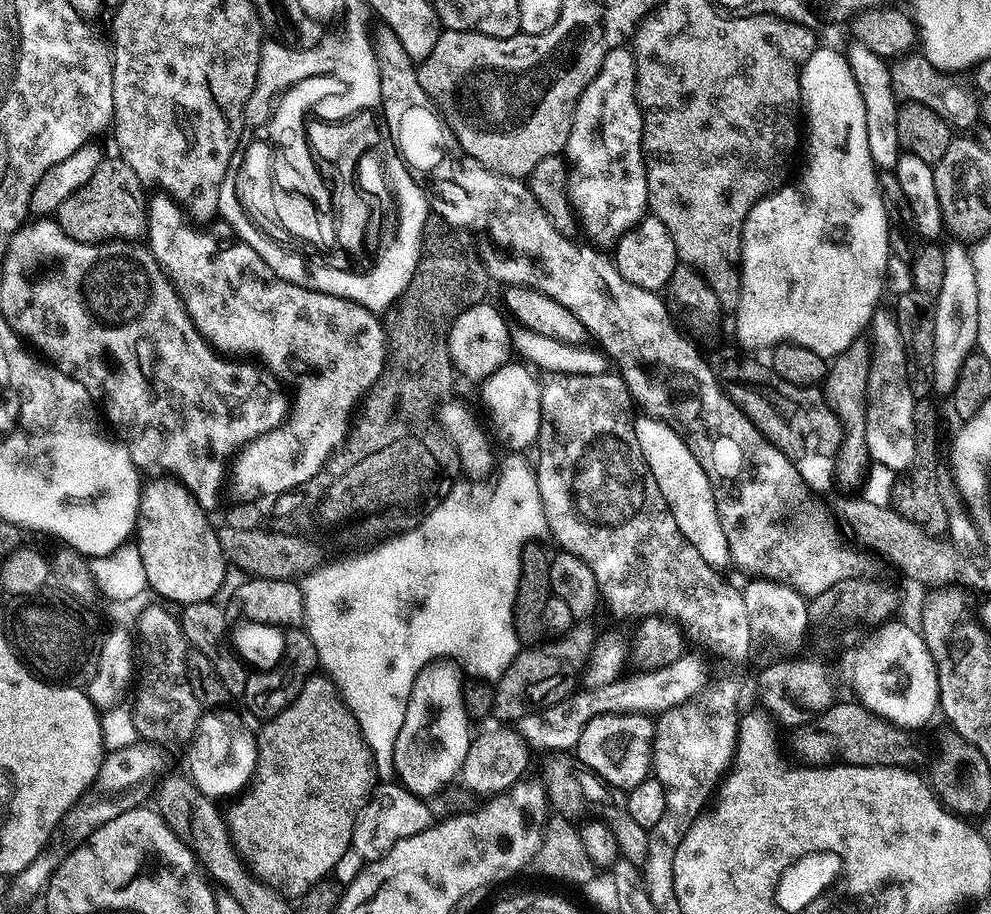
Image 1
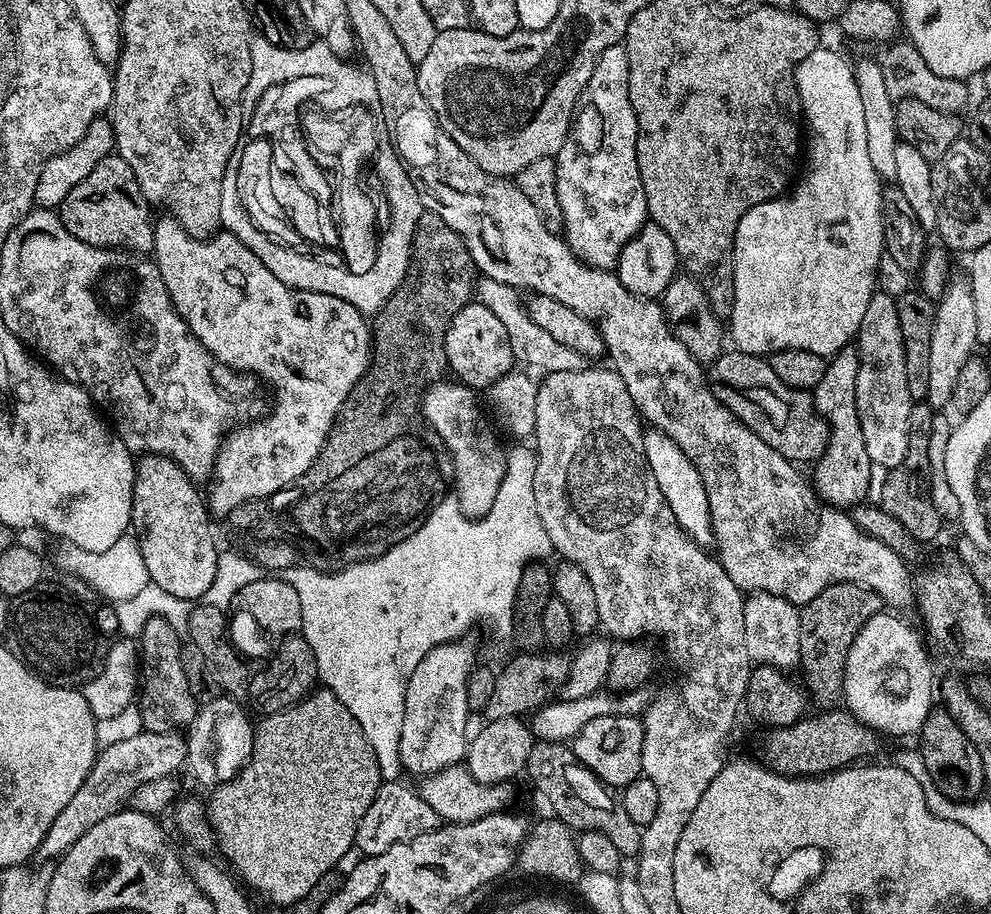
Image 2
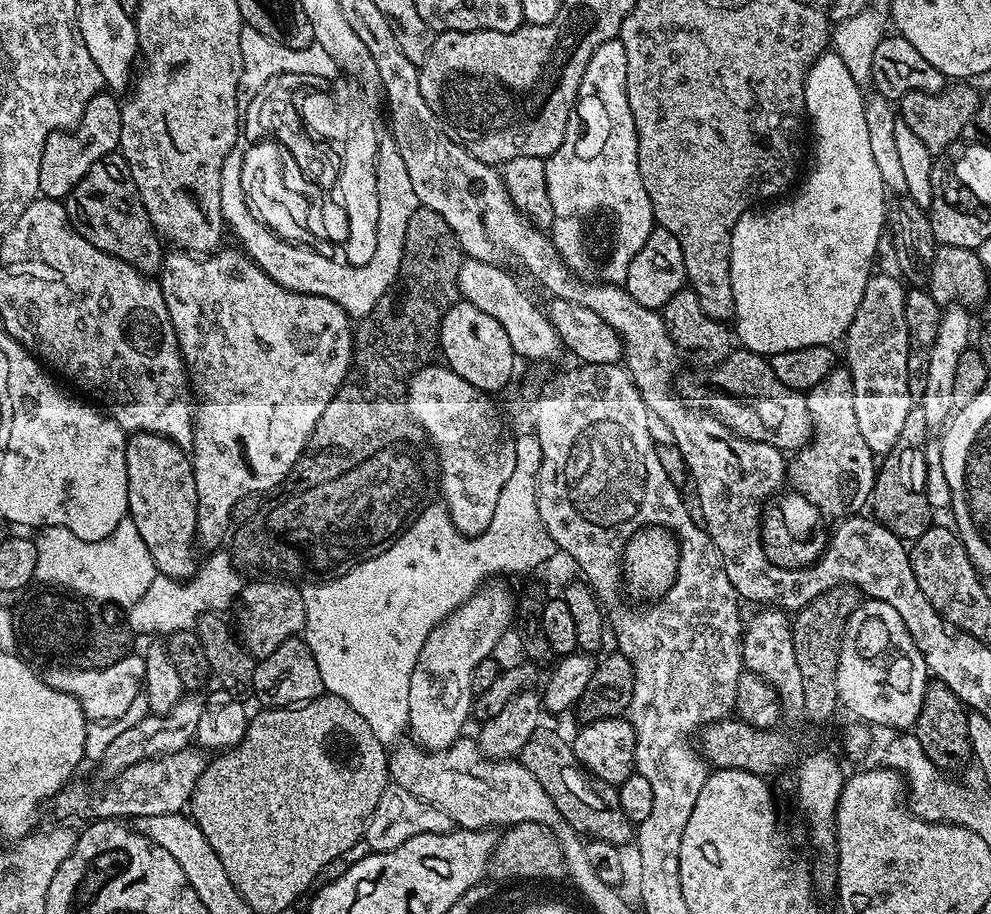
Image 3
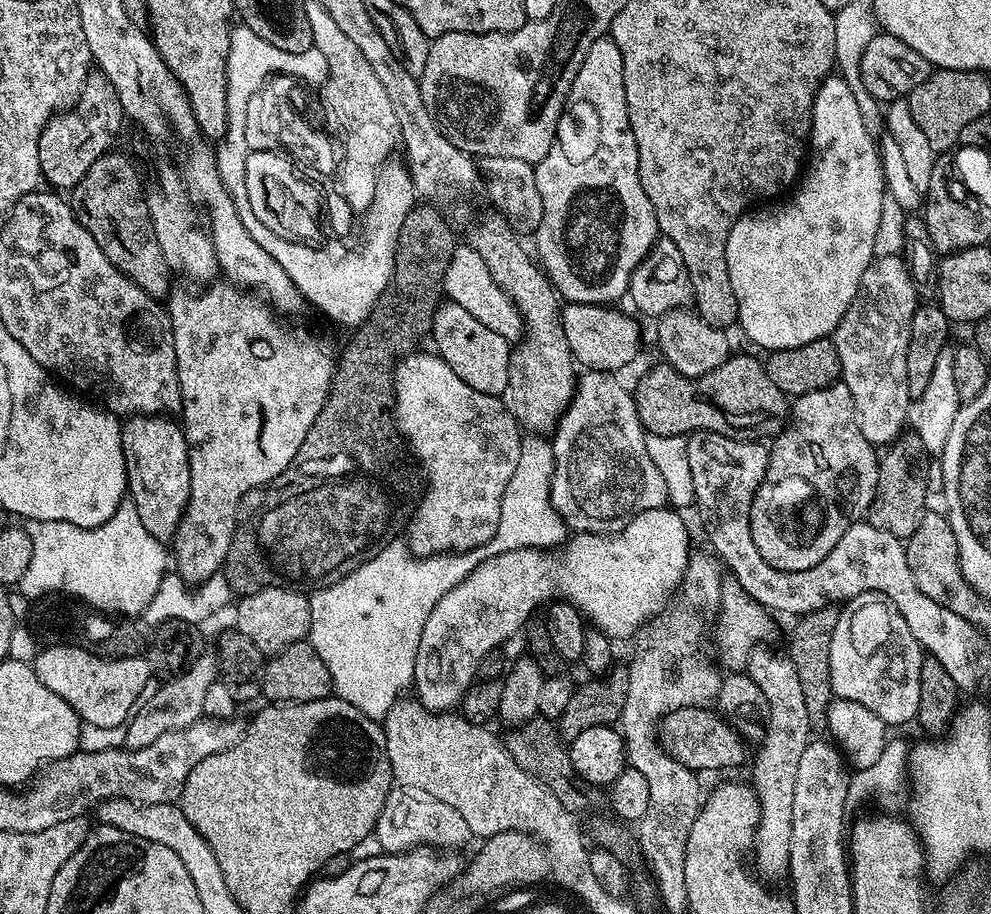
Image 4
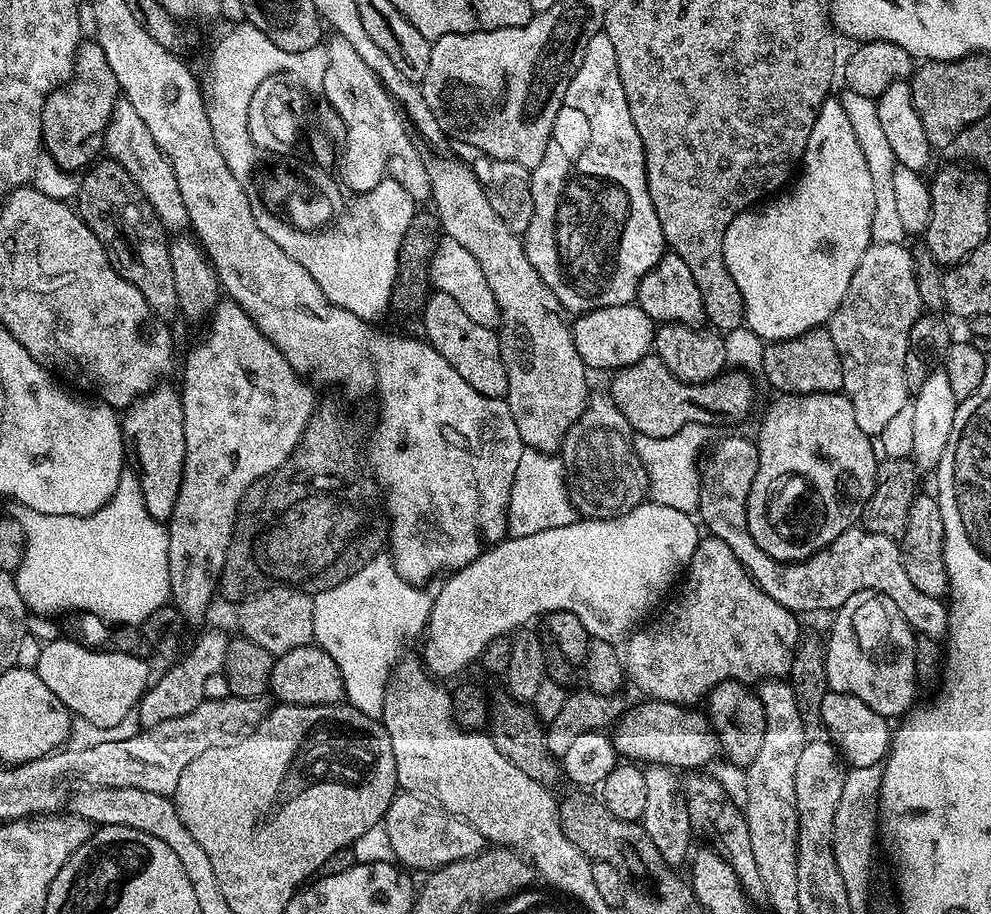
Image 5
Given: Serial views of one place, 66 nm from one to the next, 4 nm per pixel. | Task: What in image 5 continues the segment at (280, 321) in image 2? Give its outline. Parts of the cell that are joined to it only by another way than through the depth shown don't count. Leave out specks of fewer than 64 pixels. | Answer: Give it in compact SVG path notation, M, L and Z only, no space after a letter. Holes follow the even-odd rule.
M227 298L221 299L206 327L204 337L189 350L178 383L184 407L186 458L178 502L174 502L172 517L166 521L170 600L188 626L200 624L207 618L212 595L217 595L220 571L238 527L240 499L246 486L255 480L271 477L287 462L318 407L317 389L301 373L293 370L282 350L278 350L262 330L258 330L242 306Z

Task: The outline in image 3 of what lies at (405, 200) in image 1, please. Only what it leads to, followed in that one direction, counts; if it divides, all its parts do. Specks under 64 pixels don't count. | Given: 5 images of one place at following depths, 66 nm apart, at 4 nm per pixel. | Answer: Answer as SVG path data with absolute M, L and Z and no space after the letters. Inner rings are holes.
M396 162L394 166L387 170L386 178L384 176L377 177L378 182L378 250L374 250L374 258L370 258L370 262L366 262L366 266L361 268L349 268L347 263L339 262L336 264L335 259L331 255L325 254L323 251L317 250L312 246L304 246L304 256L312 256L316 253L316 260L323 258L324 261L324 294L322 298L330 298L334 302L338 302L338 306L342 306L342 310L346 310L348 315L353 318L359 318L370 314L370 310L374 310L374 306L378 302L378 298L382 298L382 294L386 294L388 287L396 280L396 275L400 269L400 259L402 258L402 250L405 246L406 225L410 222L410 217L414 214L419 206L417 194L414 191L414 184L410 180L409 171L402 164Z

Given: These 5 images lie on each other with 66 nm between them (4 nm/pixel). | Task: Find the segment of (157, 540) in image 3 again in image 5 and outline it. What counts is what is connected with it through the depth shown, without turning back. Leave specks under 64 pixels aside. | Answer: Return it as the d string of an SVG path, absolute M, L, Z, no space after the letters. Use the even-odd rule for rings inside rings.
M157 386L129 404L122 416L122 427L126 456L140 483L142 502L146 502L146 510L150 510L154 519L166 522L172 517L174 502L178 502L178 490L182 486L186 434L179 391L175 387L163 387Z

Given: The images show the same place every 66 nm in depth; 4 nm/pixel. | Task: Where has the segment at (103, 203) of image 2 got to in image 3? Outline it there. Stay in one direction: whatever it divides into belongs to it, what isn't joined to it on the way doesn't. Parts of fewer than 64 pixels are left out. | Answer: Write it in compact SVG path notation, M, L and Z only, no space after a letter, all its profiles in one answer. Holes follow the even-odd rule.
M119 151L98 158L98 162L86 170L82 182L70 190L62 203L72 229L82 234L86 242L98 246L98 250L134 266L140 272L159 273L162 240L146 214L146 206L134 186L130 166Z

